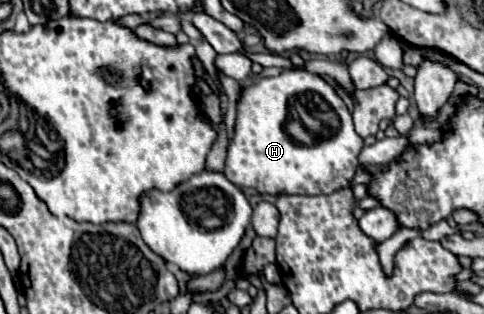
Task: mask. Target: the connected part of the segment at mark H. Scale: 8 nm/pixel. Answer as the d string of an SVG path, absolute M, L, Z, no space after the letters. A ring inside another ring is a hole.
M306 70L282 72L274 78L262 78L242 88L238 98L238 116L236 116L236 134L228 148L224 174L238 188L256 188L262 194L332 194L334 190L346 188L354 178L358 168L358 154L364 146L364 140L356 134L352 116L342 102L342 98L318 76ZM302 94L318 94L324 100L330 100L330 110L336 114L338 124L330 130L336 130L326 140L314 144L300 144L288 132L288 108L290 98Z

